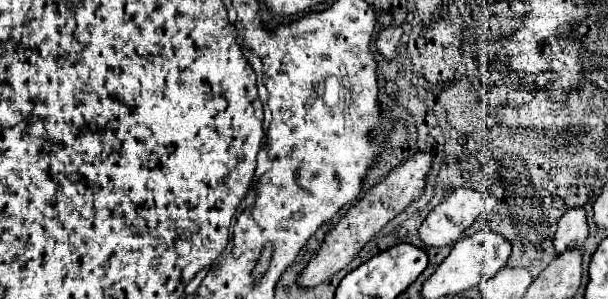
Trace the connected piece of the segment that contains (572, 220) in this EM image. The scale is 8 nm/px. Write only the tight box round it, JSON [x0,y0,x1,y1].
[554,207,588,255]

